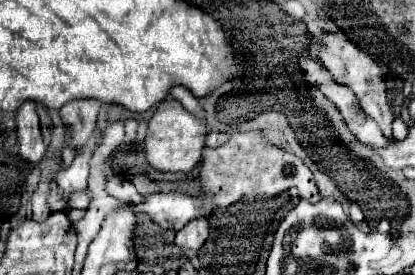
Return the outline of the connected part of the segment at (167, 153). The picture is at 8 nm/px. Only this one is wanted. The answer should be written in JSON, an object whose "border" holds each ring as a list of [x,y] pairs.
{"border":[[[167,99],[155,109],[153,117],[149,119],[147,135],[143,139],[145,159],[157,171],[169,171],[169,173],[179,173],[181,171],[181,173],[187,173],[199,163],[201,151],[205,147],[205,137],[207,137],[205,121],[201,121],[195,115],[191,115],[189,111],[185,111],[179,101]]]}

